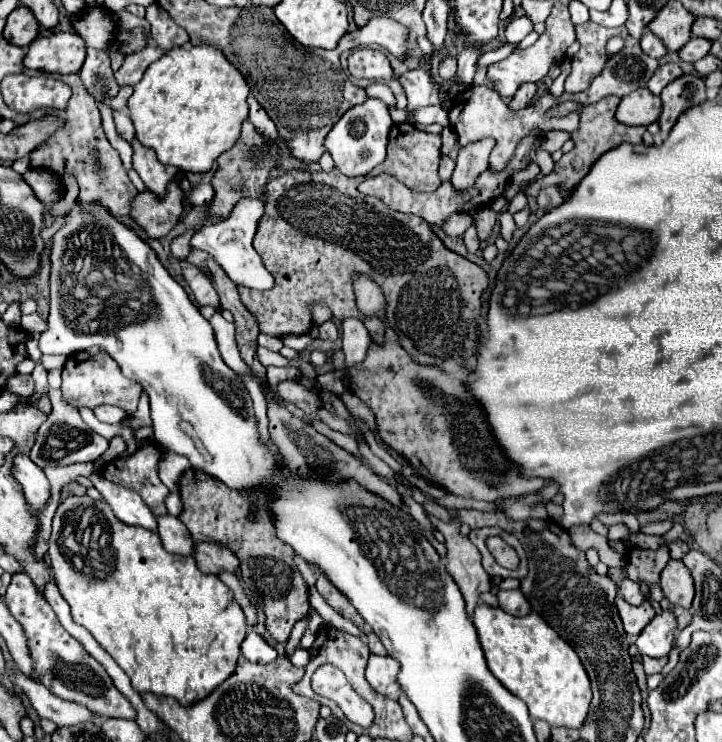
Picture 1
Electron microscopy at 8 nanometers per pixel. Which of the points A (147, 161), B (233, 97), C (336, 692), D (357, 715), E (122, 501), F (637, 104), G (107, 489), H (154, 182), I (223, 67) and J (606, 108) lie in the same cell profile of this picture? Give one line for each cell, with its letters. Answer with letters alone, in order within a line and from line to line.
A H
B I
C D
E G
F
J

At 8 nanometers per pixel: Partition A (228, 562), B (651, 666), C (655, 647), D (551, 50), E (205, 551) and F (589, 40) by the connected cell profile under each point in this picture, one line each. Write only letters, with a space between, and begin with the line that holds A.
A E
B
C
D
F

